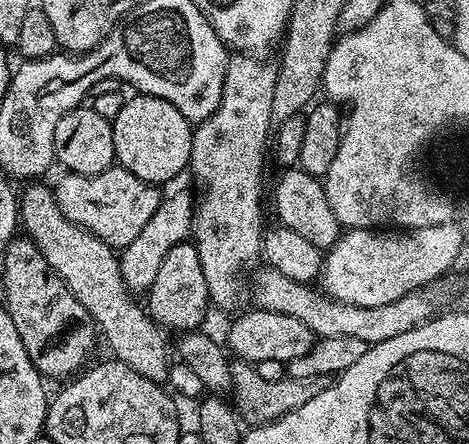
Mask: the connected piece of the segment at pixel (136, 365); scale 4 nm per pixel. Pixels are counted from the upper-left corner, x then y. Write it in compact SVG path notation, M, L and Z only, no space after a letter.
M28 183L23 186L19 198L18 217L22 229L32 242L42 251L46 263L66 283L68 290L86 307L86 311L98 326L99 336L108 344L108 349L115 360L126 363L138 375L146 375L151 381L167 382L170 360L170 341L164 338L165 330L157 325L143 304L134 301L133 292L124 282L120 270L120 258L117 250L111 249L102 239L88 229L78 227L62 215L56 205L53 190L44 183Z

